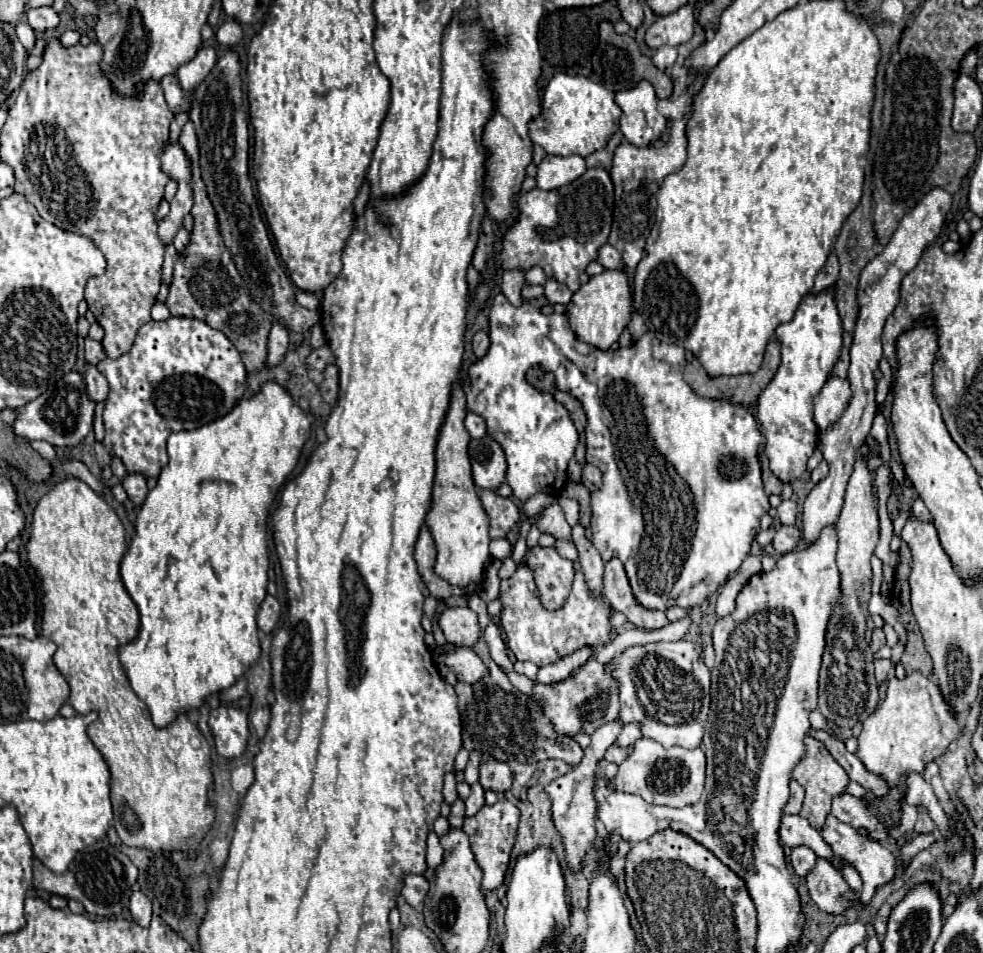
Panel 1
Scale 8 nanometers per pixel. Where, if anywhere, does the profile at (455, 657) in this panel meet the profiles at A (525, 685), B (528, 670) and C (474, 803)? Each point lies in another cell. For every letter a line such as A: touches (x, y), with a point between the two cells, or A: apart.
A: apart
B: apart
C: apart

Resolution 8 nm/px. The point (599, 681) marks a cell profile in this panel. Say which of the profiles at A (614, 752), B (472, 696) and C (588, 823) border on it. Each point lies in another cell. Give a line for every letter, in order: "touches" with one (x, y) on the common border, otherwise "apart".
A: apart
B: touches (549, 719)
C: touches (603, 724)

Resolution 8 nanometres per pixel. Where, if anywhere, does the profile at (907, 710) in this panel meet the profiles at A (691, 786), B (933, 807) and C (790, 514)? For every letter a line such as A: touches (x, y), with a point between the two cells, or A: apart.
A: apart
B: touches (904, 780)
C: apart

